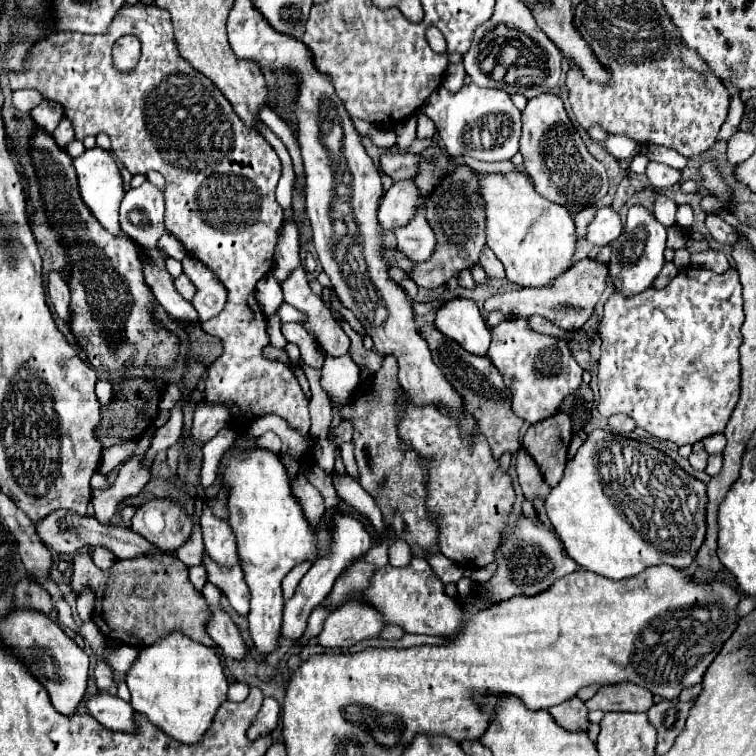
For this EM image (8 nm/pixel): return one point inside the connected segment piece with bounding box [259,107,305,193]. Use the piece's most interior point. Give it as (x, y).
(274, 122)

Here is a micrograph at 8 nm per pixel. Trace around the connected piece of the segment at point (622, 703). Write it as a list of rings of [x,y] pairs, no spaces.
[[[623,681],[615,685],[603,685],[585,707],[589,711],[627,711],[627,713],[645,713],[653,705],[653,693],[635,683]]]

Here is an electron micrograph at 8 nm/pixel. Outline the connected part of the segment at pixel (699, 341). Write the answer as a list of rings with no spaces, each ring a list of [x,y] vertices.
[[[689,265],[663,289],[645,289],[631,297],[613,291],[599,325],[603,341],[599,359],[599,413],[603,417],[625,413],[637,427],[677,445],[693,445],[709,435],[723,433],[741,393],[741,325],[741,281],[733,267],[725,273],[715,273]]]

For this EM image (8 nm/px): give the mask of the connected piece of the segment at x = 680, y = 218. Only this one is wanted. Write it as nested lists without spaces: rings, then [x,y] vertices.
[[[679,205],[677,207],[677,225],[681,227],[681,229],[691,229],[691,225],[693,225],[693,209],[689,207],[689,205]]]

